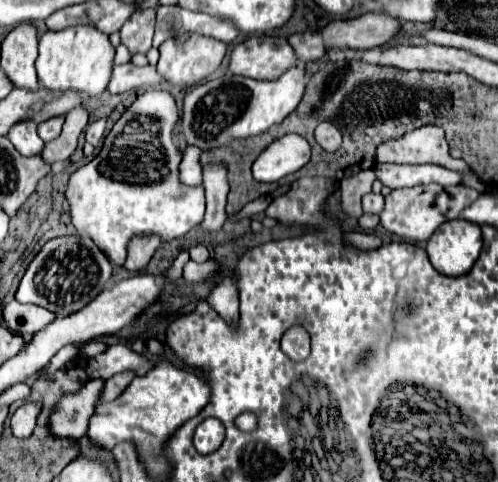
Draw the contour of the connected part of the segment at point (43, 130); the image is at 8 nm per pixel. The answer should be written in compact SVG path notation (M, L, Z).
M52 117L48 121L42 121L38 125L38 135L44 139L44 143L56 139L62 131L62 123L64 123L64 117Z

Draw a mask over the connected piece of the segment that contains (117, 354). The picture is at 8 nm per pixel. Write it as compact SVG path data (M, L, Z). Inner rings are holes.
M124 343L109 346L104 353L88 359L87 375L89 379L107 380L115 374L133 371L137 376L145 375L153 367L150 359L136 353Z

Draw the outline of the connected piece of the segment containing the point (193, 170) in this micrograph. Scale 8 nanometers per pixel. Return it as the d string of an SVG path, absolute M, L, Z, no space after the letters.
M188 145L184 151L184 159L180 163L180 179L184 185L200 185L202 183L202 165L200 165L200 149Z

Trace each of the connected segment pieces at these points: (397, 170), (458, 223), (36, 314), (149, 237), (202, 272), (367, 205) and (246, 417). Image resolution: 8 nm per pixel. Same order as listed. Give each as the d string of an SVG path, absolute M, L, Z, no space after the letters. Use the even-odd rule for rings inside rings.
M376 163L374 165L376 177L390 189L398 187L412 187L422 183L440 183L440 185L454 185L462 183L462 173L452 171L440 165L396 165L396 163Z
M466 219L446 221L428 239L426 251L434 269L448 277L466 275L482 249L480 225Z
M10 301L4 307L4 323L10 331L20 333L24 337L44 329L44 325L52 323L56 315L38 305L22 305L18 301Z
M144 233L144 235L134 235L128 243L128 257L124 267L130 271L144 269L154 255L154 251L162 245L160 237L154 233Z
M188 261L184 265L184 279L190 283L200 283L200 281L210 279L216 271L218 271L218 265L214 261L206 261L206 263Z
M366 193L362 197L362 209L364 213L380 213L380 209L384 207L384 197L380 193Z
M250 412L242 413L235 419L235 424L242 431L252 431L256 429L256 415Z

